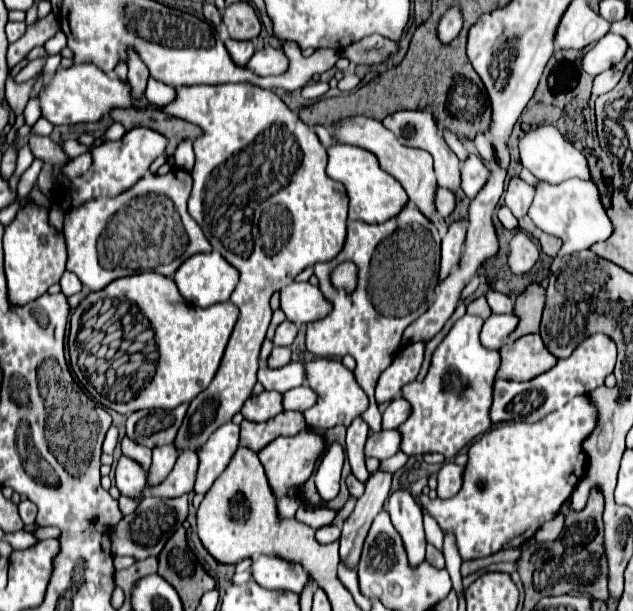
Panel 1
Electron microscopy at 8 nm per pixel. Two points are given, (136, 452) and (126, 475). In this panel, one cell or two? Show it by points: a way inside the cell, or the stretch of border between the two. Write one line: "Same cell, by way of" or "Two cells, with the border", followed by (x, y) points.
Two cells, with the border (123, 455), (140, 464), (147, 478)

